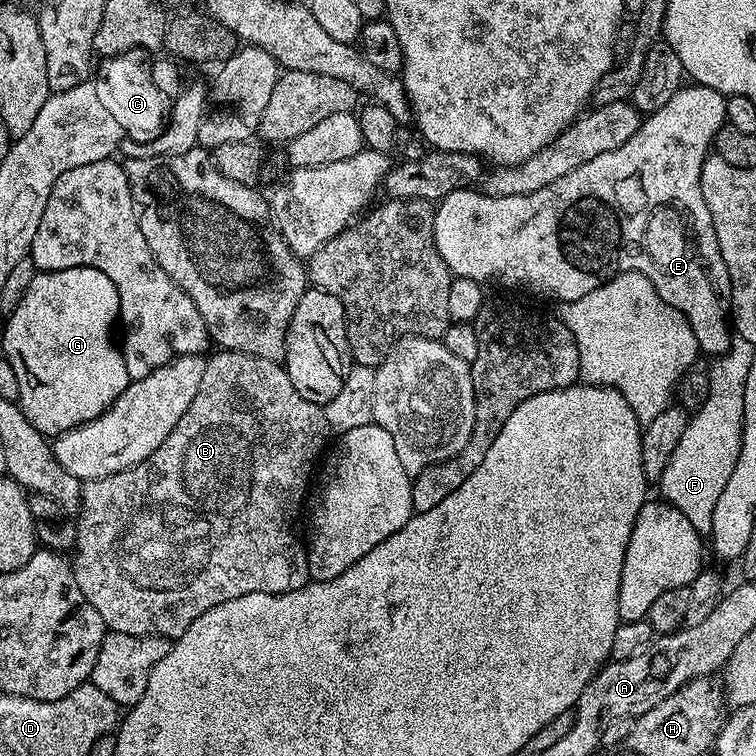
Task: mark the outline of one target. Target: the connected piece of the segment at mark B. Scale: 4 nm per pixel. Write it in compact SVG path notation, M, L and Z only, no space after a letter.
M214 352L206 359L206 371L202 373L202 382L198 385L198 394L194 394L194 402L190 402L186 414L178 418L178 426L166 434L166 442L162 442L154 454L150 454L141 464L118 474L83 481L78 501L80 517L74 520L76 544L70 563L78 590L82 590L82 594L86 594L86 602L90 602L90 606L102 614L102 622L108 632L175 638L188 629L194 618L206 614L206 610L222 602L230 602L230 598L242 598L242 594L255 592L289 592L309 583L308 549L301 533L300 536L296 533L296 519L299 516L301 519L300 503L304 500L304 491L307 488L309 491L314 469L330 444L330 429L324 408L314 402L306 402L306 398L294 390L294 382L290 382L283 363L245 352Z

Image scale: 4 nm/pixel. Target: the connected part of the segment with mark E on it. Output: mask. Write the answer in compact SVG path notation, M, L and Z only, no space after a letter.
M695 82L681 86L658 110L647 113L640 121L640 128L618 150L606 150L606 154L598 154L598 158L590 158L590 162L582 162L578 170L570 170L570 174L562 174L558 182L550 182L550 186L542 186L542 190L534 190L534 194L525 196L485 196L483 191L469 186L459 188L443 196L434 208L434 242L438 254L446 262L448 271L453 277L465 276L471 280L487 282L497 280L500 284L509 284L512 288L525 288L528 292L537 292L548 300L567 302L577 300L594 290L598 290L607 280L619 272L637 272L646 278L658 290L658 298L674 310L678 310L690 322L690 330L694 330L694 338L698 338L701 353L708 358L715 358L731 346L734 339L733 329L730 327L730 313L732 311L732 287L730 274L726 270L726 262L722 262L722 250L718 250L718 234L714 234L714 218L710 218L710 209L702 198L702 166L704 159L714 148L714 141L718 130L726 123L726 97L724 93L707 88Z

